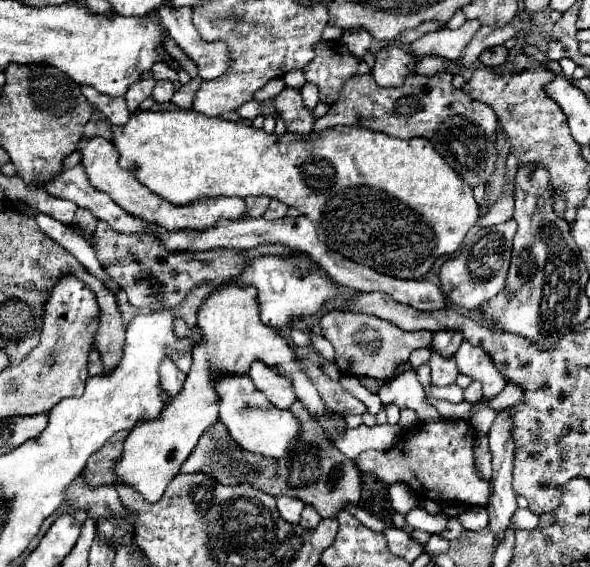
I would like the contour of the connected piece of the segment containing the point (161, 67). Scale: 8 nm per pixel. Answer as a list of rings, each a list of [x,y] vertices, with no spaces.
[[[155,63],[155,67],[153,67],[153,79],[167,79],[167,81],[173,83],[175,91],[181,89],[181,81],[179,81],[177,73],[173,69],[169,69],[165,63]]]

